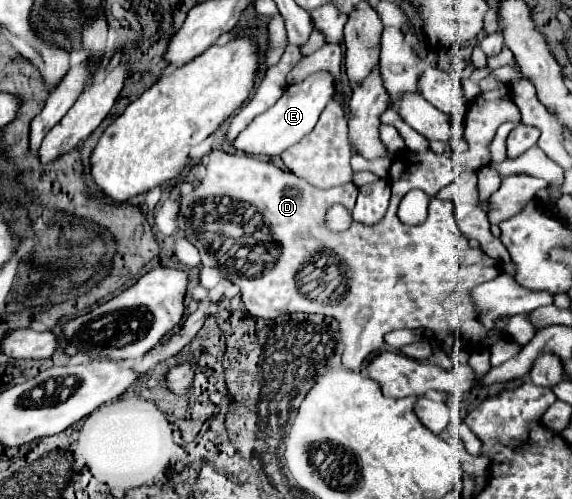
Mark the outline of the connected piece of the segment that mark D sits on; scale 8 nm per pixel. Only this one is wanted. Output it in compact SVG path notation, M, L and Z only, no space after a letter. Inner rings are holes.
M504 86L500 90L480 94L478 102L470 104L470 110L466 114L464 136L468 150L464 154L446 152L442 156L434 154L432 150L422 154L398 154L398 160L394 160L390 166L392 198L382 224L378 224L380 228L362 228L362 224L352 222L352 226L340 234L326 232L326 228L322 228L322 216L318 216L318 212L326 214L326 208L330 204L346 204L346 208L352 210L356 200L356 186L352 182L322 190L290 172L282 172L272 162L260 162L250 156L230 156L214 150L210 154L210 162L206 164L206 180L202 180L196 192L182 196L182 232L200 250L204 266L220 268L224 278L240 286L242 300L252 316L278 318L290 312L318 312L334 316L342 328L342 340L346 346L342 364L348 370L362 368L362 364L384 346L384 336L392 330L402 328L428 328L438 334L454 332L464 340L472 340L476 346L492 346L500 338L500 334L486 330L476 320L470 292L474 286L492 280L500 272L498 262L484 254L480 248L469 245L454 218L454 204L440 200L436 194L444 186L452 184L458 174L472 170L476 172L482 166L490 164L488 146L494 140L498 126L510 120L520 120L520 110L512 100L510 88ZM412 188L418 188L430 196L428 220L420 226L406 226L396 216L400 200ZM234 246L238 246L236 254L230 252Z

